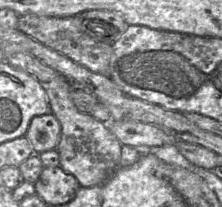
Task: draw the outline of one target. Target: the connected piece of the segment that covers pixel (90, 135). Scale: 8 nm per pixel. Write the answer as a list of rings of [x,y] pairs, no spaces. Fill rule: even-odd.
[[[62,75],[42,83],[48,98],[50,112],[54,114],[61,126],[60,140],[56,150],[59,154],[59,166],[72,174],[81,187],[104,184],[120,166],[120,141],[112,134],[108,123],[94,118],[90,113],[77,110],[70,98],[71,84]]]

